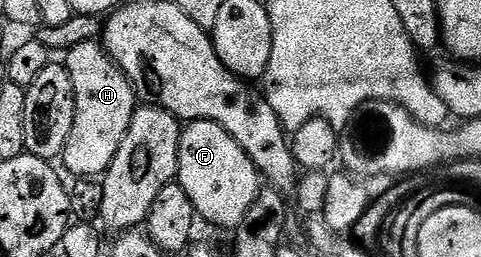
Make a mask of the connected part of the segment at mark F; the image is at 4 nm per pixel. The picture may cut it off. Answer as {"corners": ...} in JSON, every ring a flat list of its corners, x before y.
{"corners":[[189,122,181,129,176,176,197,215,228,232,235,231,246,220,246,212,250,212,254,200,262,193,262,175,250,156,213,122]]}

